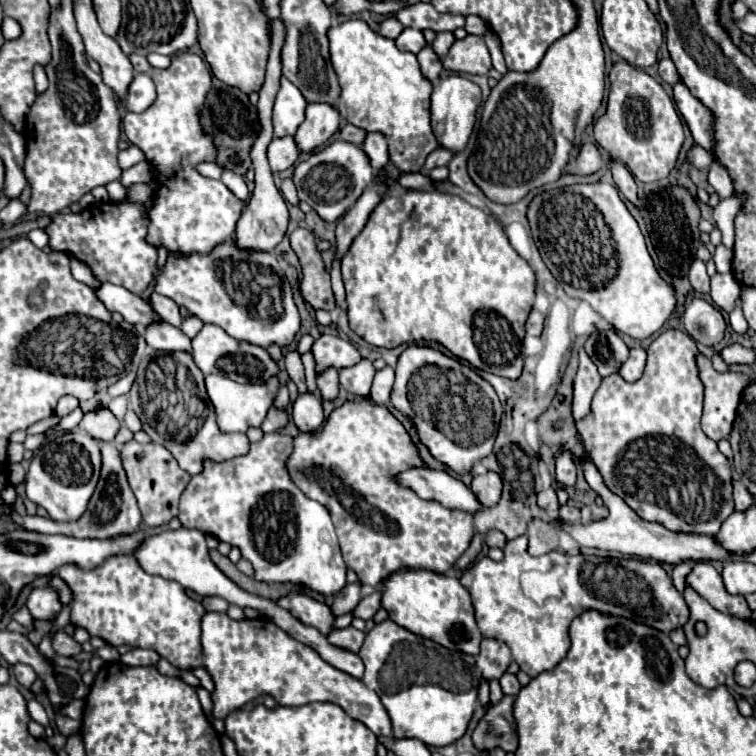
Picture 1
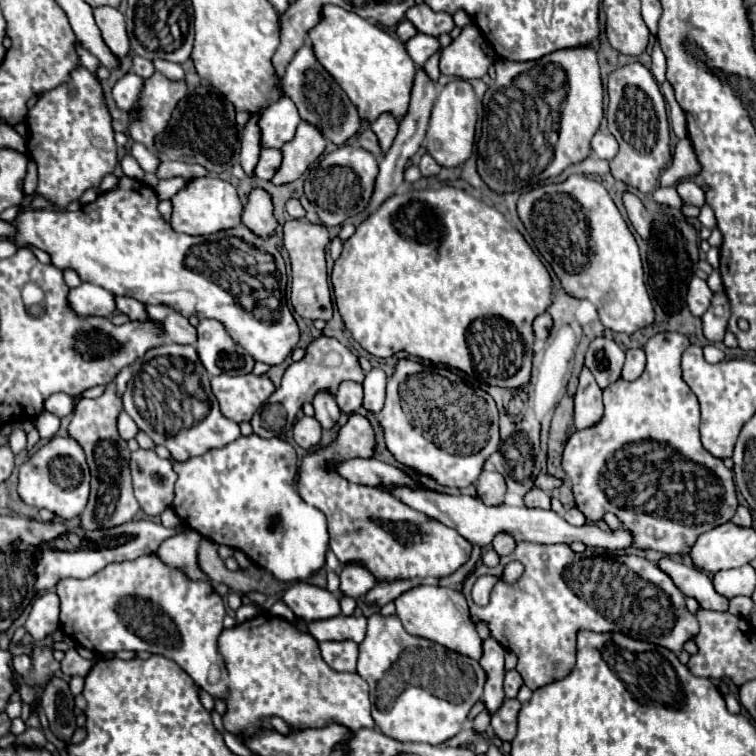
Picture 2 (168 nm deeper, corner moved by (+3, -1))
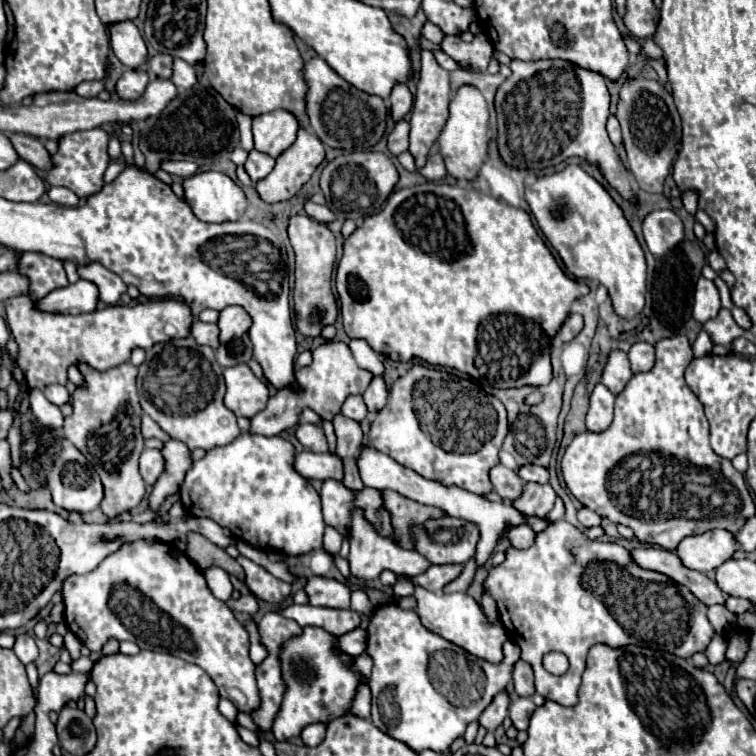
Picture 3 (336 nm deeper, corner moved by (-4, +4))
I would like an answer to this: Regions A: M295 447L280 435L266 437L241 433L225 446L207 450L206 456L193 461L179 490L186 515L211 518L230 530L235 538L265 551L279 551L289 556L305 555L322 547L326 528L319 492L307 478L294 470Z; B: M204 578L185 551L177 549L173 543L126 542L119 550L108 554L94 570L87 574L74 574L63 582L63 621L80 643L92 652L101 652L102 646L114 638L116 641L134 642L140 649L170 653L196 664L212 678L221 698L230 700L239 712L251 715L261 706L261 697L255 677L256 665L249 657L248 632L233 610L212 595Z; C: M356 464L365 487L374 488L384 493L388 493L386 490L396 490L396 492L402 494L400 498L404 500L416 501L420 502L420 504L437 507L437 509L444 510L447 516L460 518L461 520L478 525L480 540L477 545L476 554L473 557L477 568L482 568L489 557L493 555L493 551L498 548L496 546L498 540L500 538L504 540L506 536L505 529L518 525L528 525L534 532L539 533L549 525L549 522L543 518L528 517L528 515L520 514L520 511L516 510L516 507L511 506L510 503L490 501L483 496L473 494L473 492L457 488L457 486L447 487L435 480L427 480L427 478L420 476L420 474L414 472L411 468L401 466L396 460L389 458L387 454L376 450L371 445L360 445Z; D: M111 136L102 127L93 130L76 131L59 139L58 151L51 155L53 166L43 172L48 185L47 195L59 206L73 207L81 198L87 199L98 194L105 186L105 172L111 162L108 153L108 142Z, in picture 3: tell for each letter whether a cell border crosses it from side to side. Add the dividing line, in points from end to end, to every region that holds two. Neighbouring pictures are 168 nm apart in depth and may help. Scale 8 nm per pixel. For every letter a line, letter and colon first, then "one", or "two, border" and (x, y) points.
A: one
B: one
C: one
D: two, border (48, 187), (52, 185), (68, 187), (80, 198)

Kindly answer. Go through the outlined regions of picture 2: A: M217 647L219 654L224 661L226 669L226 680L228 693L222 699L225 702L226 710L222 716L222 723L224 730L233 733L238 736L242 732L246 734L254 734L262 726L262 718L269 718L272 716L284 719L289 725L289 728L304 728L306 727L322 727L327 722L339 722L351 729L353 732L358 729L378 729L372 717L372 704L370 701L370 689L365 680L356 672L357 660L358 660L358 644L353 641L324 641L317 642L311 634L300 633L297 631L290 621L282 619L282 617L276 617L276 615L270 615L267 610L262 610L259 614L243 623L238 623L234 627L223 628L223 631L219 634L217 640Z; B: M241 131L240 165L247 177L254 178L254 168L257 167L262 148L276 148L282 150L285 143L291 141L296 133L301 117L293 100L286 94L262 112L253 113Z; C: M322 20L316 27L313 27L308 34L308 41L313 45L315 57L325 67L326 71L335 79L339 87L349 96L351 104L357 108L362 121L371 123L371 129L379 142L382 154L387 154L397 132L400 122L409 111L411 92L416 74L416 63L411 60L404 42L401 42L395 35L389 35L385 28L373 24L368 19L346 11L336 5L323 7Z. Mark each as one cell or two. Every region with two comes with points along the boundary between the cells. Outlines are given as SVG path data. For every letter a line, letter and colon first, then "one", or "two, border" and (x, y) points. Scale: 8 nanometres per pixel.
A: two, border (318, 642), (317, 646), (320, 656), (332, 668), (340, 671), (355, 672)
B: two, border (261, 112), (258, 124), (262, 147)
C: two, border (399, 122), (390, 114), (384, 113), (380, 114), (371, 123)

